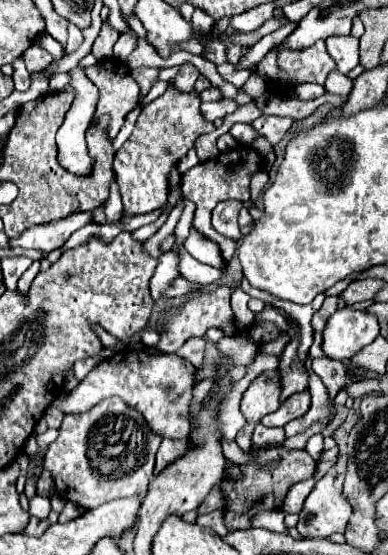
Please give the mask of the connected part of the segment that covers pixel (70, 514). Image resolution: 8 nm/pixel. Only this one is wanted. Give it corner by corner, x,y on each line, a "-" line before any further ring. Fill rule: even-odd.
64,500
64,508
62,508
62,512
60,512
58,522
70,522
70,520
74,520
80,512
84,512
82,506
78,506
78,504
72,502
72,500

